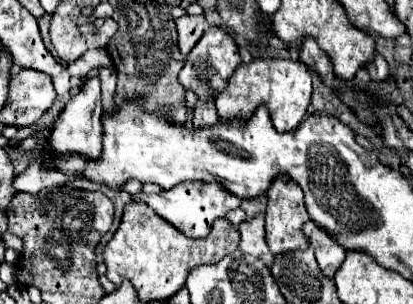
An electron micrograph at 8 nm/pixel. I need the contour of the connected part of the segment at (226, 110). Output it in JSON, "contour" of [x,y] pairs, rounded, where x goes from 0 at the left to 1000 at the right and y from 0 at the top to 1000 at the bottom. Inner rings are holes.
{"contour":[[[620,188],[605,214],[596,207],[576,214],[567,253],[557,253],[552,266],[552,286],[538,306],[528,306],[523,359],[538,398],[562,405],[567,385],[605,391],[625,352],[644,345],[663,424],[673,438],[697,438],[731,405],[741,359],[751,345],[751,319],[755,319],[755,247],[736,207],[707,194]]]}

